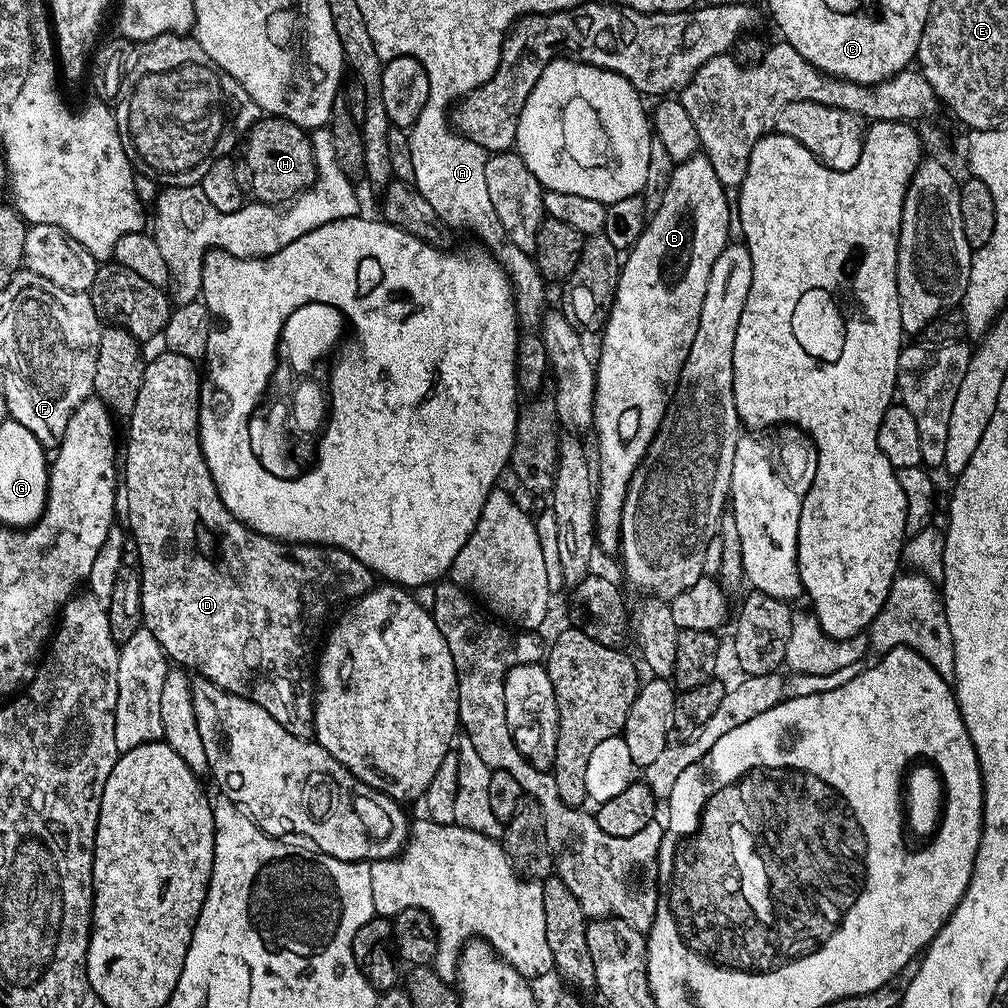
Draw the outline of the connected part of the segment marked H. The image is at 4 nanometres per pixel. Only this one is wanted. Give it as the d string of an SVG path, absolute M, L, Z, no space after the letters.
M265 115L248 129L243 148L242 158L250 164L251 173L254 174L251 195L259 203L280 206L291 202L301 192L308 191L316 180L316 163L309 133L294 122L280 116Z

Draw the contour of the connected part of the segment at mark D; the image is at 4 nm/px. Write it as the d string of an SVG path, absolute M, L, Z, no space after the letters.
M167 350L161 353L161 356L156 356L153 360L151 357L145 363L142 386L138 386L138 402L134 402L132 415L126 420L128 445L125 448L123 445L122 448L122 492L123 495L124 492L128 495L129 525L127 524L127 527L130 529L131 539L136 541L136 549L140 555L140 615L143 627L148 628L150 634L154 634L154 638L158 638L169 661L176 663L177 660L180 663L177 665L193 673L196 671L197 677L209 680L211 684L216 684L230 694L252 700L258 706L262 706L262 710L269 712L290 734L311 737L314 732L314 657L317 655L322 633L329 623L328 615L331 614L332 608L359 600L371 588L377 587L378 577L346 550L328 548L325 544L285 544L282 540L275 540L266 534L258 534L254 529L247 528L242 521L234 518L234 514L230 514L230 510L226 510L214 486L214 478L206 466L200 445L201 369L196 369L199 368L197 361L182 354L174 354Z

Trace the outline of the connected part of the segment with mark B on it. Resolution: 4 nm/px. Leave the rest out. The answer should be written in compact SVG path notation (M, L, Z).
M702 154L691 156L689 160L681 160L676 165L674 174L670 178L670 186L666 186L666 194L662 198L662 206L651 213L650 219L645 223L644 232L631 248L627 249L626 255L622 260L620 269L620 281L616 287L616 297L612 303L612 309L608 315L608 321L605 322L602 329L604 341L600 344L600 360L595 361L596 365L596 397L592 407L592 423L594 433L596 432L596 448L600 451L600 468L598 464L598 487L596 490L596 542L601 553L620 551L620 519L622 510L626 502L628 493L628 483L632 481L632 476L636 473L640 463L644 461L644 455L648 452L650 442L656 437L656 432L660 429L660 423L664 421L664 416L668 412L668 403L671 402L676 390L676 383L680 380L680 371L686 362L686 354L690 354L690 346L694 342L694 334L698 334L698 318L702 314L702 302L706 298L706 282L710 282L710 270L722 254L722 250L730 242L728 236L728 223L733 223L734 212L728 209L729 193L718 182L718 174L714 174L714 166L710 166L710 158Z

